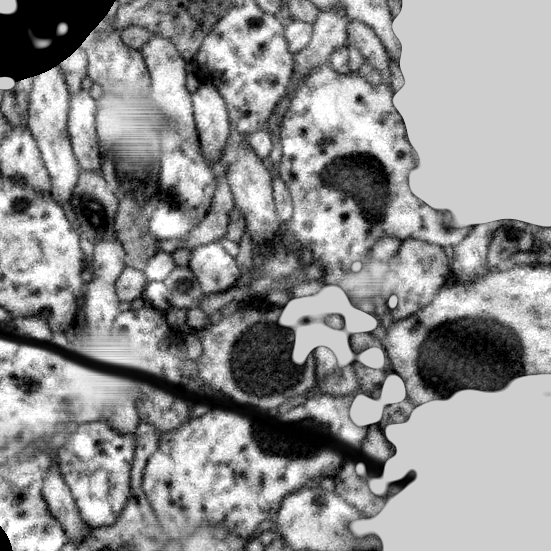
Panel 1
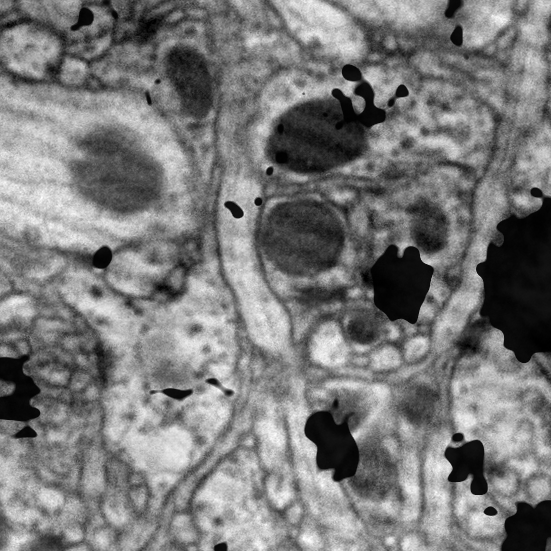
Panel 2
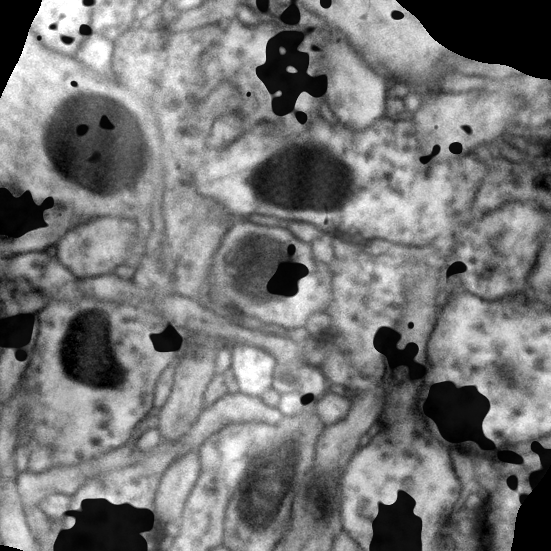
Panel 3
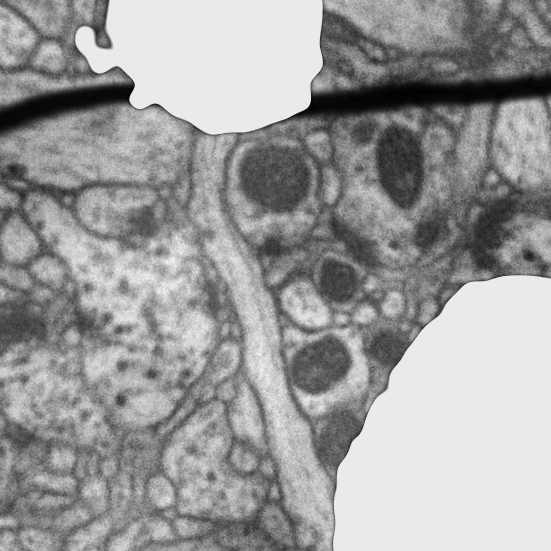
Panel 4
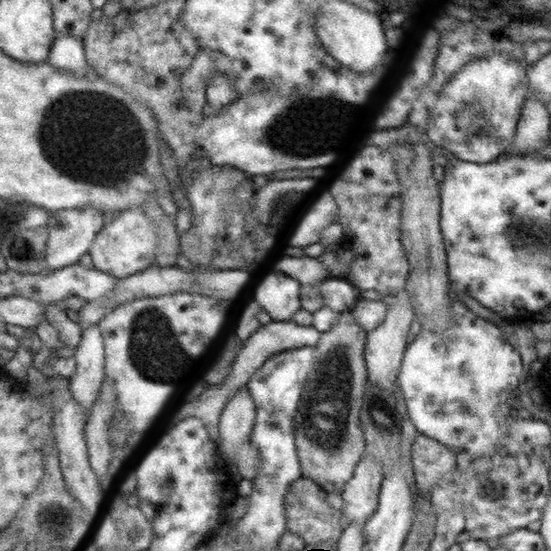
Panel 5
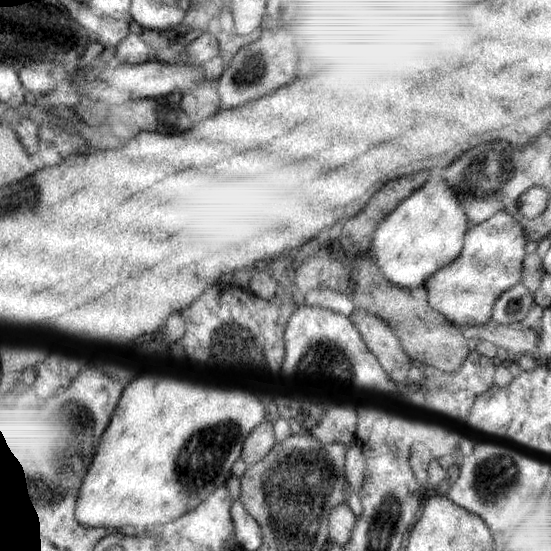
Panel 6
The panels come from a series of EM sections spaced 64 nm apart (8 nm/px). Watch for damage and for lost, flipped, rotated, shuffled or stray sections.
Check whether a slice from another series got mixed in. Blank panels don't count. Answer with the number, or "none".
6

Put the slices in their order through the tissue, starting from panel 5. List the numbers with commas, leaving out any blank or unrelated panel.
5, 3, 1, 2, 4

